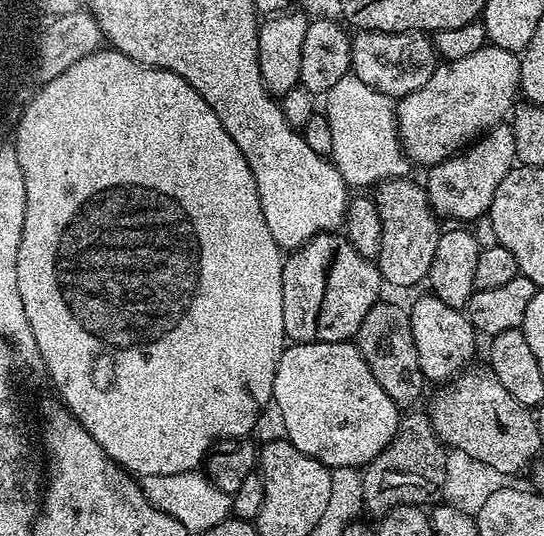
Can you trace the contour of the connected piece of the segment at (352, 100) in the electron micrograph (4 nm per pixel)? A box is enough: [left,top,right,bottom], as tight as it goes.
[324,72,412,187]

